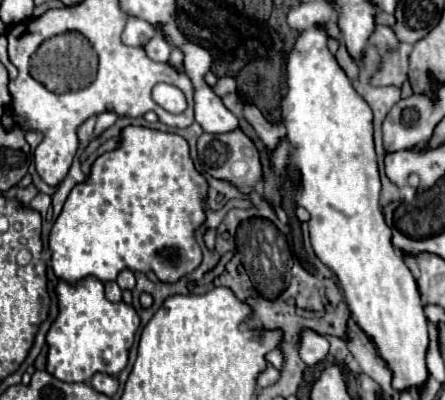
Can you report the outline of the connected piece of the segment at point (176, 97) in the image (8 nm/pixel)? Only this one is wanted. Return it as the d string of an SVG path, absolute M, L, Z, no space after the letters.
M157 83L152 90L152 98L168 112L181 113L187 108L183 92L169 83Z

